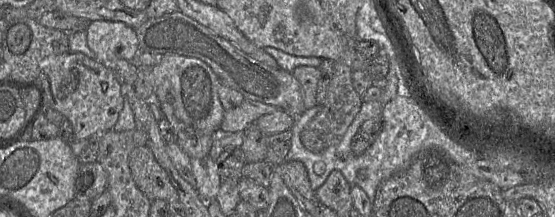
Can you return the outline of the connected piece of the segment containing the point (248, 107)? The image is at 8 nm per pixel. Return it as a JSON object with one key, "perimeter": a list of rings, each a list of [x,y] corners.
{"perimeter":[[[245,99],[240,106],[225,110],[219,132],[244,132],[260,117],[273,113],[277,109],[275,106]]]}

